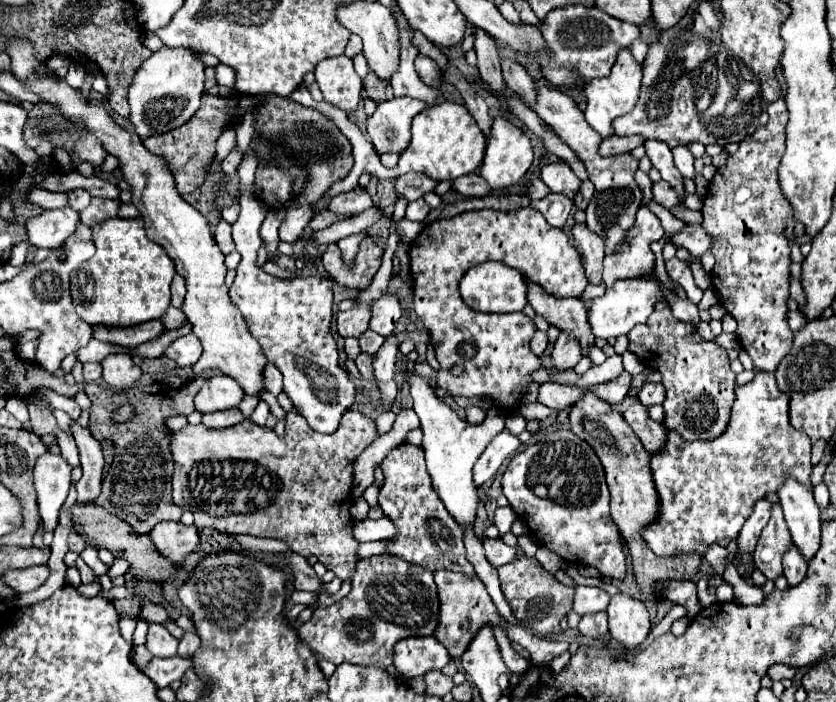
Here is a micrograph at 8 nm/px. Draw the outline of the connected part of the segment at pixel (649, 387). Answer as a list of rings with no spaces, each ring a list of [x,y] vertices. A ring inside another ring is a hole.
[[[646,383],[642,387],[642,391],[638,393],[638,401],[642,405],[660,405],[666,397],[666,391],[664,391],[664,385],[662,383]]]

